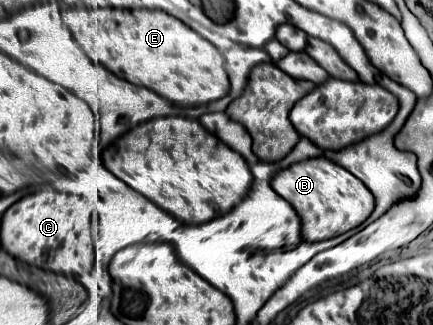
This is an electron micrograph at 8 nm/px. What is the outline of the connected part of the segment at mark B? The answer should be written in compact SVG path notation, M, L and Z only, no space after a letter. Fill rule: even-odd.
M325 157L299 161L279 171L271 185L297 211L301 219L301 235L311 243L325 241L359 227L375 209L371 191L347 169Z

